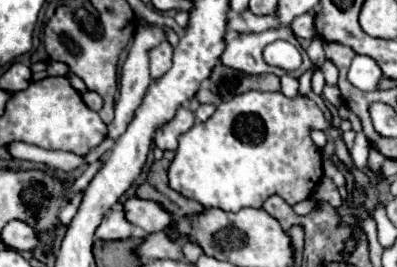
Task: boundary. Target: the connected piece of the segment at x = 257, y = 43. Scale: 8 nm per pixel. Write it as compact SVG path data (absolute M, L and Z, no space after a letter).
M280 25L278 29L268 29L262 33L238 33L238 31L226 31L226 49L220 57L222 65L242 71L242 73L250 73L250 75L260 75L260 73L274 73L274 75L284 75L286 71L278 69L278 67L270 67L264 63L262 59L262 49L278 39L286 39L290 41L300 53L302 53L302 67L298 69L298 75L302 75L304 71L312 69L314 65L310 63L306 51L300 47L300 43L296 41L294 33L290 27Z

